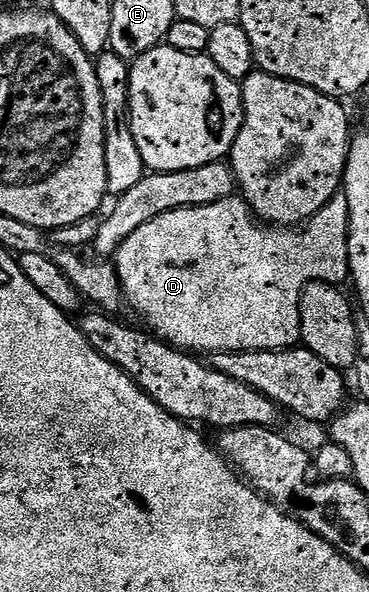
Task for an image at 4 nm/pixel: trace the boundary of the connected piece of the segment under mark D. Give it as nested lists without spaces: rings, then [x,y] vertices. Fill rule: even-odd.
[[[342,190],[303,226],[265,226],[252,215],[248,203],[233,194],[206,206],[167,212],[146,222],[146,226],[138,226],[122,242],[114,263],[127,307],[132,307],[164,343],[196,354],[273,352],[301,343],[300,299],[306,285],[316,280],[337,286],[349,283],[349,226],[350,202],[346,202]]]

